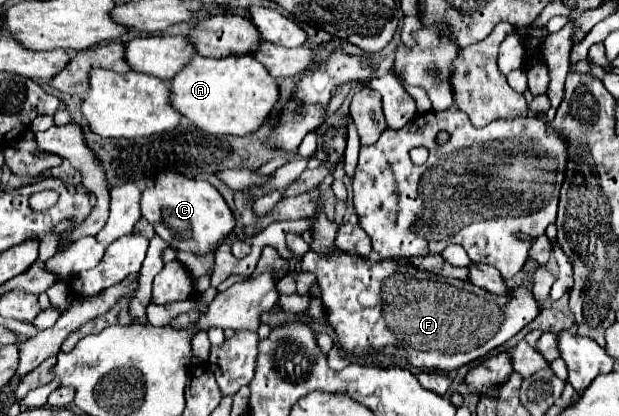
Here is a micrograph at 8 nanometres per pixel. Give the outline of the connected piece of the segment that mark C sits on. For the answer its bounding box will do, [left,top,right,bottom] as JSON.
[141,173,235,255]

